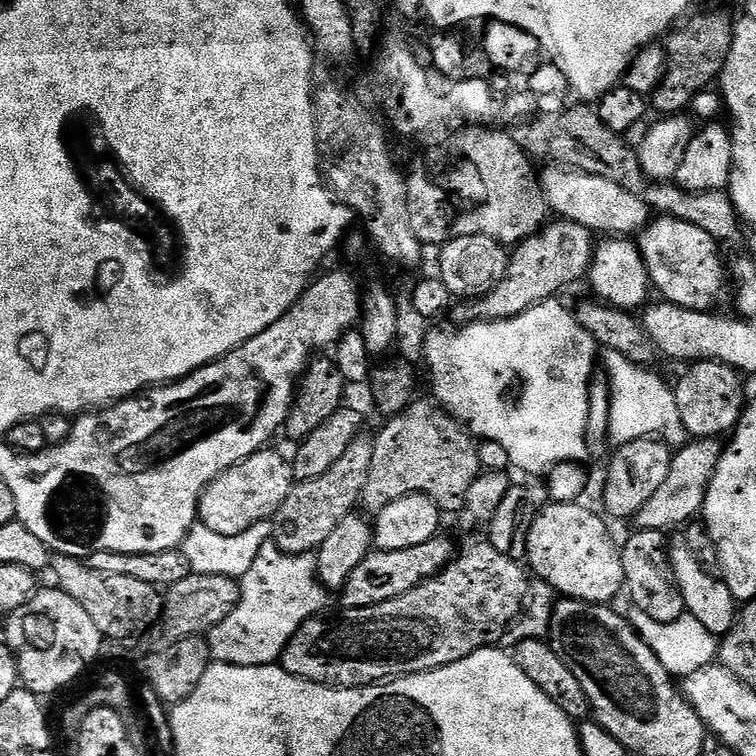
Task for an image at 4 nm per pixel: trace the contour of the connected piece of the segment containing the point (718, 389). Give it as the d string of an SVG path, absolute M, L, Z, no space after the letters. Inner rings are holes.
M697 360L685 368L688 369L681 374L680 381L674 384L682 426L686 426L689 437L697 440L727 437L740 423L746 407L741 373L716 360Z

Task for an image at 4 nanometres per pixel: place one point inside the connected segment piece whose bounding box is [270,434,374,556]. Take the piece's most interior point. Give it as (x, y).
(312, 510)

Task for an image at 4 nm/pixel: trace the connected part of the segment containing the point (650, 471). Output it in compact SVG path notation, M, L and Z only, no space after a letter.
M655 438L619 445L606 464L608 477L604 480L603 511L616 520L631 521L638 514L638 510L642 510L642 506L650 502L651 496L659 490L662 482L666 482L673 455L673 449L664 441Z

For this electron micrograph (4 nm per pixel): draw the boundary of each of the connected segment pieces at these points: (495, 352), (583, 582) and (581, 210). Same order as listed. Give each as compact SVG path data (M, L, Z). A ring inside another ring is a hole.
M555 299L546 300L543 304L535 304L530 310L526 310L522 314L518 314L513 320L490 320L481 319L481 324L468 324L460 333L456 332L432 332L424 340L424 360L428 363L428 380L432 383L431 395L434 397L435 403L439 404L445 412L454 417L459 424L464 425L465 429L473 437L483 438L485 440L496 440L498 446L506 449L506 454L510 454L512 459L511 467L521 468L524 472L529 472L532 476L543 477L552 471L556 465L571 465L573 462L583 462L589 459L586 448L586 438L584 437L584 427L587 420L588 408L588 386L594 377L594 369L592 363L596 360L596 352L598 353L598 345L592 339L590 333L582 330L582 326L576 321L575 315L571 311L568 312L562 305L556 304ZM520 376L520 380L524 383L524 389L520 392L520 397L513 406L504 395L508 392L508 387L512 384L512 379Z
M548 502L545 505L541 512L539 509L532 517L532 525L528 531L527 563L532 563L535 575L547 582L561 597L584 600L588 604L611 605L612 599L619 592L621 595L624 588L624 571L620 561L620 548L612 541L612 536L604 525L605 517L599 511L596 513L583 508L583 503L580 502L575 504Z
M563 166L545 168L548 169L539 173L540 185L549 209L559 219L578 222L580 226L586 226L594 234L606 232L602 234L611 234L616 238L631 237L649 223L648 204L642 197L630 194L630 190L622 190L618 182L610 182L610 178L598 178Z

